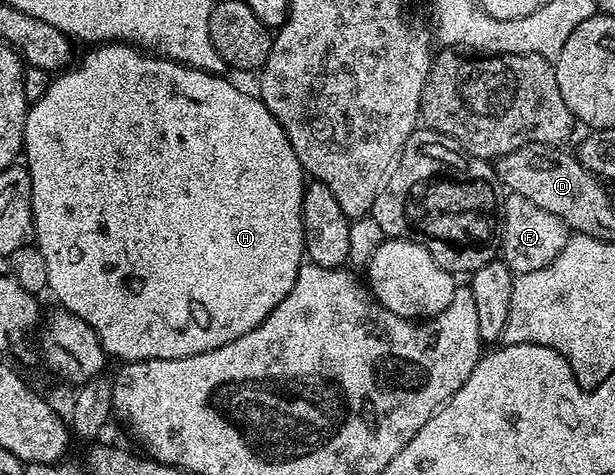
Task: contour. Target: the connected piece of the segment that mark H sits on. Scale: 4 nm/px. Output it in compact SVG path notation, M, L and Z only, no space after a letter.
M101 42L87 49L89 52L80 60L80 68L75 66L61 71L53 79L50 90L42 99L35 101L28 109L26 118L26 134L24 135L23 159L30 174L32 183L32 213L34 214L34 226L36 227L35 247L39 248L42 258L46 258L46 270L48 271L48 288L50 292L60 299L59 307L65 312L72 312L82 322L86 322L98 334L100 345L104 347L105 353L112 356L116 362L135 362L138 360L180 360L184 356L193 356L209 352L215 348L226 346L242 334L257 328L263 320L290 294L290 290L295 286L298 278L300 265L305 263L304 254L304 231L302 230L302 198L304 197L304 185L306 183L306 173L304 167L298 162L298 154L294 154L294 146L290 146L290 138L286 138L286 130L278 126L278 118L266 110L259 98L255 95L247 96L240 88L235 88L228 80L223 80L223 75L214 72L203 72L197 68L189 68L187 64L178 64L175 60L161 58L156 54L149 54L139 47L127 42Z

